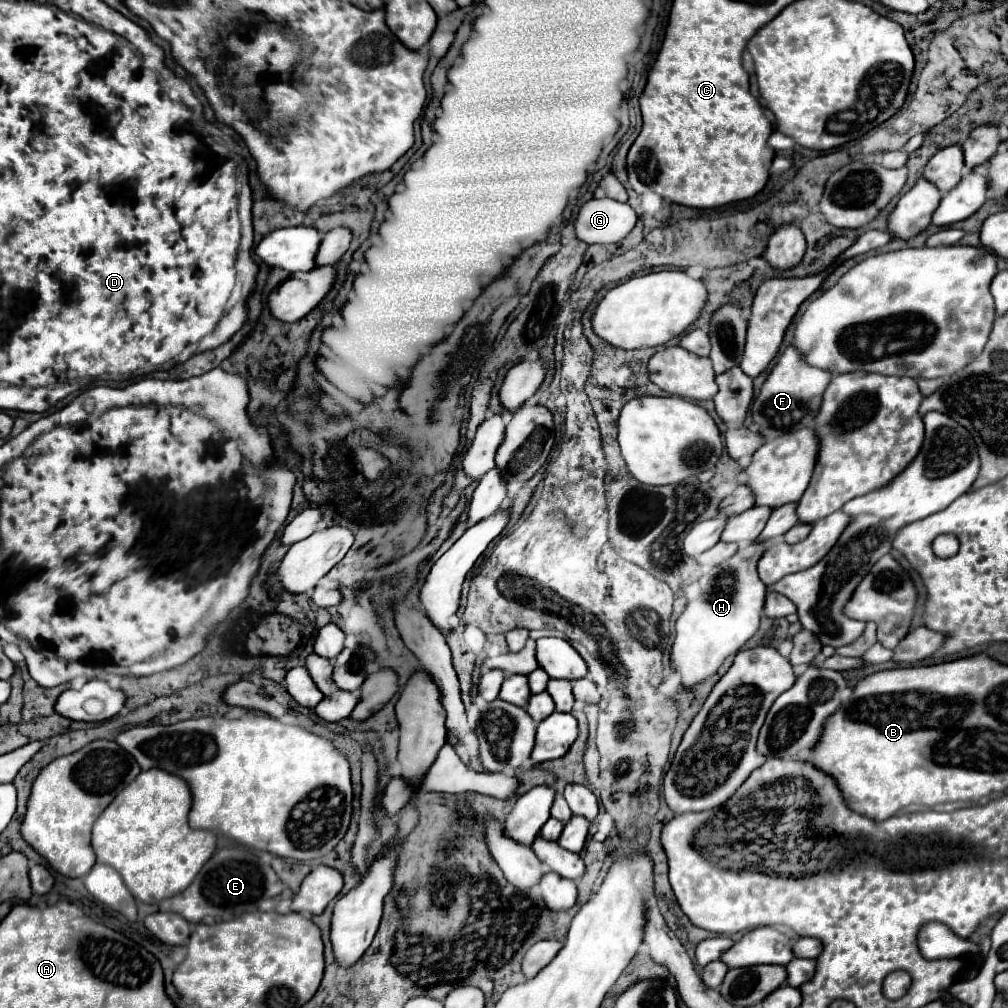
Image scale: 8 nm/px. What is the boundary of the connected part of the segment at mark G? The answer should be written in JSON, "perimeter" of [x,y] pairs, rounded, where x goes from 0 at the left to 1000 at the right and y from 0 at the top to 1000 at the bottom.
{"perimeter":[[[587,196],[575,204],[569,216],[569,230],[571,236],[583,244],[611,242],[625,232],[631,218],[625,202]]]}

